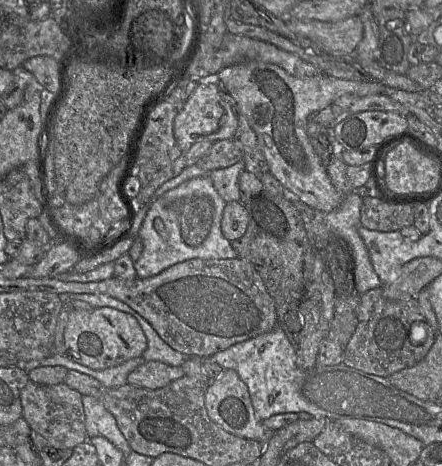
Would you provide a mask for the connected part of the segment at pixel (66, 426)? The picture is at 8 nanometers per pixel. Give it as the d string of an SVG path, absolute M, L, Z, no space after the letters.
M29 380L20 392L20 401L23 418L31 430L44 436L54 447L73 449L88 439L82 394L70 388L66 383L40 385Z

